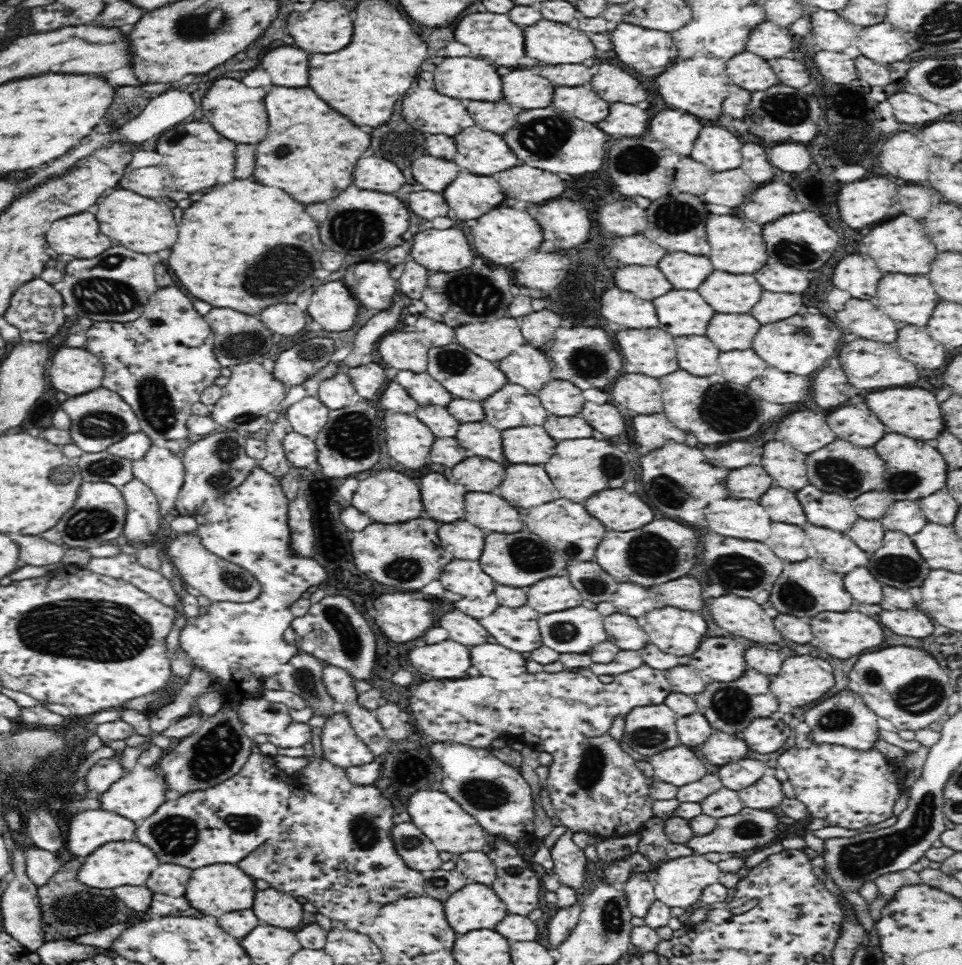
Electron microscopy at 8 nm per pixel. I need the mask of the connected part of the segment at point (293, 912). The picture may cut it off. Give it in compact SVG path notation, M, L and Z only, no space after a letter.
M267 887L254 892L252 910L260 924L297 930L301 927L304 914L302 905L293 896L277 888Z

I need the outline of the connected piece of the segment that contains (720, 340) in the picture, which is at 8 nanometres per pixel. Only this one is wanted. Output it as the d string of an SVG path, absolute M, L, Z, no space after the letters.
M714 312L708 322L706 336L721 352L751 348L761 324L750 314Z

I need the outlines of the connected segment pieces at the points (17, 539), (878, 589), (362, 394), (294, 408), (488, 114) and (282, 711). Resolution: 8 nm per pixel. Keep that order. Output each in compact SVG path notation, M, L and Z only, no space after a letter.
M14 536L14 542L20 548L20 560L32 566L54 564L64 556L64 545L48 542L40 536Z
M864 566L843 573L842 582L854 600L862 604L878 604L883 599L883 584Z
M366 364L356 368L349 368L346 371L356 389L357 399L372 399L386 384L386 378L391 372L384 372L382 366L378 364Z
M306 397L289 406L286 417L292 430L314 438L328 420L330 409L320 399Z
M466 100L466 110L470 112L470 116L474 118L474 122L482 128L482 130L490 130L496 134L504 134L508 128L512 128L516 124L516 118L520 114L518 108L502 102L474 102L474 100Z
M261 696L242 700L240 715L250 734L264 734L267 738L284 732L294 724L288 706L267 702Z

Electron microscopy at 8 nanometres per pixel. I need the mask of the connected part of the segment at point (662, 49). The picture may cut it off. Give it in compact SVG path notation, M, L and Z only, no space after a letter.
M623 21L617 23L610 38L620 62L642 76L662 74L678 58L671 32L654 31Z

